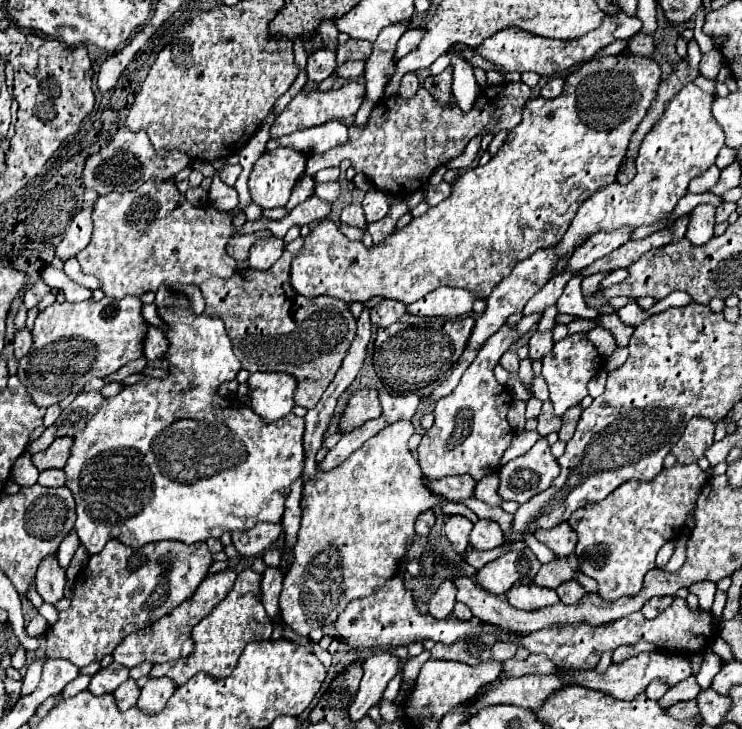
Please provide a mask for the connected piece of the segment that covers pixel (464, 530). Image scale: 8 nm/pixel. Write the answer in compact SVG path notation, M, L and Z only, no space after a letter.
M451 515L449 517L449 521L445 523L445 535L451 541L455 553L465 551L471 529L473 529L473 523L467 517L463 517L463 515Z

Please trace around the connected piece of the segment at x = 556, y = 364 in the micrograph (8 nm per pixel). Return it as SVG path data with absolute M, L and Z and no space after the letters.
M567 335L565 339L557 341L553 349L543 359L543 377L549 387L549 399L555 407L555 415L563 415L569 407L583 401L587 395L587 383L589 379L601 369L601 359L593 343L587 339L587 335Z

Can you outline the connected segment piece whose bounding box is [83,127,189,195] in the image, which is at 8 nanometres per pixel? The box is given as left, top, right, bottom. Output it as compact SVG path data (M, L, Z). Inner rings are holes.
M121 127L113 135L109 145L101 147L99 153L91 155L85 161L83 183L85 187L95 189L99 195L107 195L111 191L119 191L119 193L135 191L149 179L173 179L173 175L185 169L187 163L189 163L189 157L181 151L171 151L171 159L165 159L163 155L159 155L153 149L145 131L129 131L129 127Z

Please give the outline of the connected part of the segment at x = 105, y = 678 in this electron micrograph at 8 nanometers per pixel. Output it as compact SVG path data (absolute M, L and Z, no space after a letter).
M113 663L107 669L101 669L99 673L93 675L87 691L93 693L93 695L113 693L127 677L129 677L129 669L123 667L123 665L119 665L119 663Z

